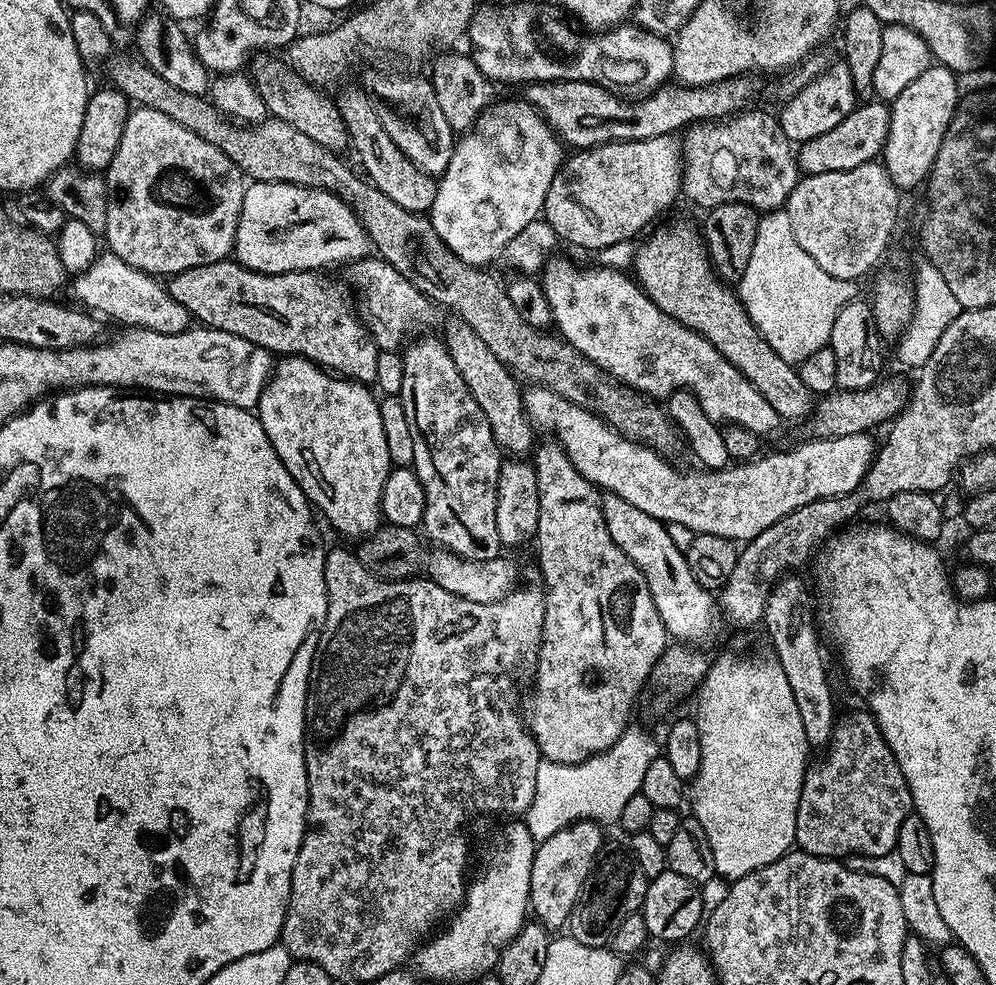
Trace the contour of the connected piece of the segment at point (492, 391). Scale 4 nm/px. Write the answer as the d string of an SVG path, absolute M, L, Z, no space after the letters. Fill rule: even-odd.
M449 315L442 331L442 341L448 348L450 358L465 379L470 394L482 406L482 414L486 414L486 422L490 422L490 430L496 439L496 445L501 453L512 458L524 458L533 451L534 429L528 420L524 409L524 398L521 385L517 377L501 360L486 346L486 342L475 334L474 330L466 324L461 316ZM517 384L517 385L516 385ZM528 452L528 453L527 453Z

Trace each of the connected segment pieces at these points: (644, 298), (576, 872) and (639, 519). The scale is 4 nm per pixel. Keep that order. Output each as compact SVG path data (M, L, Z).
M559 256L545 264L542 285L555 320L555 331L586 359L593 360L625 388L633 388L649 398L667 398L674 392L690 392L700 399L706 418L721 426L744 428L759 438L765 438L776 427L781 427L780 415L774 406L770 406L770 402L766 402L766 398L762 398L762 394L758 394L756 387L735 366L726 362L726 358L722 358L722 354L718 354L706 338L658 310L658 306L654 306L652 299L627 271L599 266L576 268L574 261Z
M579 820L578 822L574 822L570 826L566 826L562 830L558 830L558 834L550 834L550 838L546 838L545 840L539 841L536 845L536 853L534 854L534 866L530 870L530 894L528 895L528 899L530 901L530 912L533 917L539 923L543 924L545 929L553 930L552 928L560 928L563 929L565 925L568 923L568 919L570 918L570 914L574 910L574 902L578 902L578 894L580 893L580 887L586 882L586 878L590 874L590 870L592 869L593 864L596 862L596 857L601 855L602 847L600 848L600 843L603 842L604 836L602 833L601 825L597 824L594 820Z
M608 494L600 501L600 509L606 522L606 530L610 530L610 538L638 566L642 578L646 578L646 586L650 590L650 598L654 598L654 607L658 609L658 618L662 618L664 628L673 641L689 646L705 646L716 636L716 623L721 623L722 613L717 600L709 589L704 588L690 574L690 566L685 549L674 546L674 540L670 538L667 527L662 520L655 520L650 514L638 510L638 506L630 506L626 498Z

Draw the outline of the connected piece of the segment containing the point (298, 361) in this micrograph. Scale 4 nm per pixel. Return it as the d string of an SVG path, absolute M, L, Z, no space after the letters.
M285 356L273 367L272 374L268 378L268 383L264 386L264 393L260 396L260 403L258 405L258 415L260 425L266 430L270 442L278 454L278 458L284 463L286 470L294 478L294 482L298 482L298 486L306 494L309 504L312 505L313 509L321 517L324 515L342 535L349 536L350 539L356 540L355 542L363 541L365 538L371 536L377 528L381 527L382 513L380 503L382 502L382 486L386 486L386 478L394 465L390 454L386 450L386 434L382 431L380 400L377 393L369 385L360 384L356 380L349 380L331 372L326 372L314 362L310 362L301 356Z

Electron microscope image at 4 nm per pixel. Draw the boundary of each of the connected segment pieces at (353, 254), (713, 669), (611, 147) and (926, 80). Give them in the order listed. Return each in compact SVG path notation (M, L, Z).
M274 181L252 182L244 189L234 259L255 272L282 274L324 270L327 264L347 265L369 255L364 224L341 196L321 188Z
M771 655L752 656L749 660L743 660L740 656L724 656L721 660L713 659L704 676L704 681L700 683L696 698L694 719L698 726L698 734L702 738L702 766L698 766L698 774L690 781L691 815L701 824L702 830L706 830L706 839L710 842L710 851L714 853L716 876L720 878L725 876L725 881L731 882L758 870L762 866L770 866L770 862L774 862L793 851L796 842L798 802L802 794L804 771L810 763L810 749L806 742L806 730L802 730L802 718L798 714L794 694L790 690L790 682L786 682L786 674L782 674L782 666Z
M675 135L646 138L645 140L612 140L609 144L599 144L593 148L576 150L565 159L559 170L554 174L554 182L550 182L550 190L546 194L542 218L554 229L557 237L559 237L563 243L565 240L566 243L577 244L580 248L599 250L606 246L614 246L614 242L622 242L623 240L635 241L637 239L636 235L638 235L655 216L662 215L663 212L675 202L676 195L678 197L681 195L683 178L684 157L682 155L682 144Z
M933 62L890 102L890 130L884 143L882 163L897 188L907 190L919 184L921 187L932 173L938 146L942 146L942 138L946 138L946 130L962 103L960 84L956 80L960 81L957 73Z

